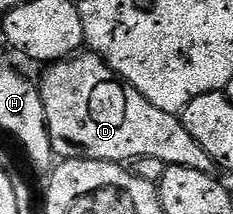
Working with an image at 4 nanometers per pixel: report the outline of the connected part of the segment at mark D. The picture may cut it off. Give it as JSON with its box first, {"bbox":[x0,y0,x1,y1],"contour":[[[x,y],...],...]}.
{"bbox":[39,53,213,174],"contour":[[[77,53],[47,68],[39,80],[40,96],[46,109],[53,152],[61,160],[97,159],[127,164],[142,157],[158,157],[169,167],[198,169],[213,174],[212,158],[190,137],[183,122],[173,112],[158,109],[138,89],[126,86],[95,53]]]}

